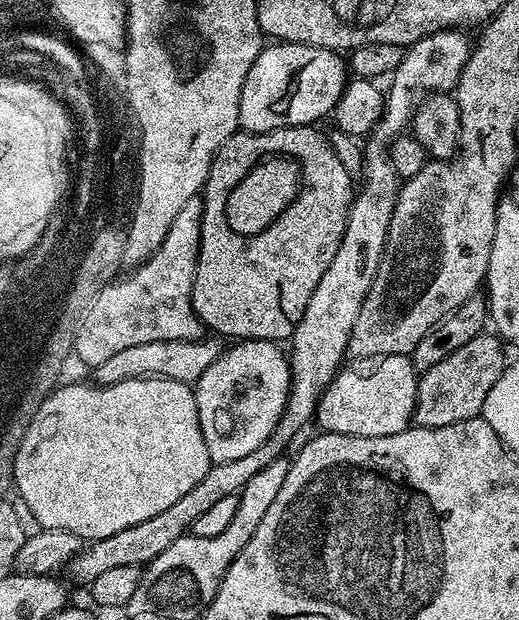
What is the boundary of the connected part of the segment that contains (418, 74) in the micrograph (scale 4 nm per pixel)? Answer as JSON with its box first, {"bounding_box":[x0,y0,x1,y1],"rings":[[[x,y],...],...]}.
{"bounding_box":[67,29,471,585],"rings":[[[461,29],[436,31],[419,41],[415,41],[408,47],[404,57],[402,57],[402,63],[394,69],[391,78],[388,80],[390,83],[389,91],[387,87],[387,94],[385,95],[385,111],[381,115],[381,120],[373,126],[373,130],[369,132],[363,143],[365,167],[361,171],[359,186],[356,188],[353,203],[349,207],[349,216],[347,217],[347,225],[343,233],[343,241],[339,241],[339,249],[335,253],[335,257],[331,257],[331,265],[327,265],[327,273],[323,273],[323,277],[319,277],[319,285],[315,285],[315,289],[311,293],[311,297],[307,301],[300,319],[296,320],[293,327],[293,338],[291,340],[293,348],[288,348],[287,351],[287,358],[289,360],[289,400],[279,417],[279,421],[275,425],[275,429],[271,433],[271,437],[267,437],[267,441],[263,441],[263,445],[259,445],[259,449],[255,449],[243,457],[238,457],[235,461],[213,463],[207,469],[207,473],[203,473],[203,481],[197,482],[184,497],[179,497],[179,501],[175,501],[175,505],[170,505],[169,508],[163,509],[163,513],[155,513],[155,517],[151,517],[147,521],[139,521],[139,525],[131,525],[127,529],[119,529],[119,533],[111,533],[111,537],[92,540],[88,546],[80,550],[68,563],[67,572],[69,572],[70,577],[75,582],[88,585],[95,581],[95,577],[100,577],[104,571],[116,569],[116,567],[122,565],[144,568],[152,559],[159,557],[159,553],[163,553],[163,549],[167,549],[167,545],[175,545],[175,541],[179,541],[179,537],[186,535],[190,528],[192,528],[195,517],[199,517],[200,514],[211,505],[215,505],[222,497],[240,495],[243,485],[247,485],[247,481],[251,481],[251,477],[255,477],[255,473],[259,473],[262,469],[267,469],[267,465],[271,465],[271,461],[282,458],[286,454],[285,450],[288,449],[289,442],[308,423],[312,424],[314,422],[322,393],[325,392],[329,382],[337,376],[337,372],[342,370],[343,363],[341,361],[347,357],[351,329],[355,325],[355,317],[359,317],[359,309],[367,297],[367,289],[371,289],[371,281],[375,277],[381,254],[385,248],[387,229],[391,225],[391,213],[395,209],[395,201],[401,191],[402,180],[399,178],[396,169],[393,168],[393,162],[389,159],[389,144],[410,126],[415,104],[419,99],[419,95],[416,95],[413,91],[421,91],[420,93],[449,93],[456,88],[457,81],[461,76],[461,70],[465,62],[469,60],[469,52],[471,50],[471,39],[468,39],[465,35],[468,34]]]}

